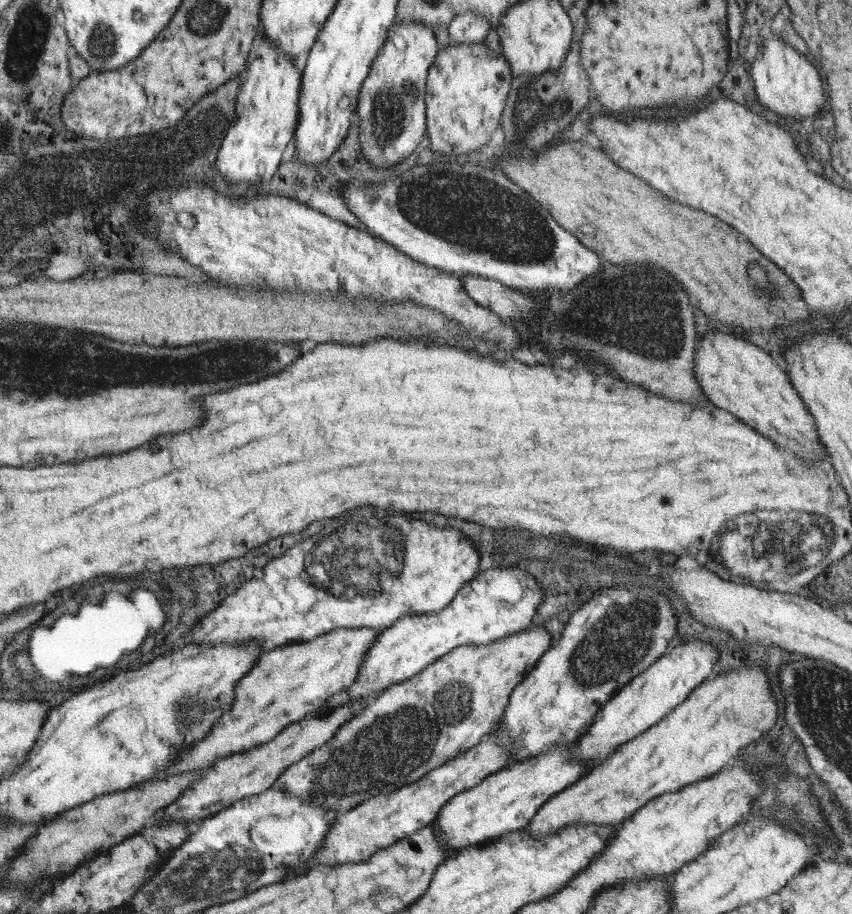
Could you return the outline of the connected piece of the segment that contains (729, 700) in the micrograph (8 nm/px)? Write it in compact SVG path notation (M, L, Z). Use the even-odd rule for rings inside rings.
M739 667L723 675L711 676L698 685L688 698L675 705L669 714L660 718L659 722L620 744L611 755L596 762L588 773L583 773L571 786L549 797L528 822L526 832L531 836L546 836L574 822L618 826L650 798L677 792L680 788L699 782L723 768L731 769L737 764L737 751L740 749L745 752L745 746L750 748L754 740L773 726L777 701L771 696L766 675L767 671L763 667Z

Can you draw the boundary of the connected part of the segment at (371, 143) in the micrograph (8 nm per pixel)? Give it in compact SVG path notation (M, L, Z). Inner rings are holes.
M394 22L388 29L384 44L372 61L370 72L360 86L356 111L359 122L359 148L365 160L377 169L391 168L407 158L415 146L421 142L425 134L426 116L423 116L423 96L427 92L425 74L436 58L437 42L431 34L431 29L422 22Z

